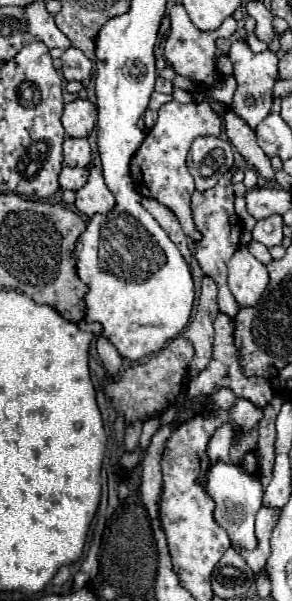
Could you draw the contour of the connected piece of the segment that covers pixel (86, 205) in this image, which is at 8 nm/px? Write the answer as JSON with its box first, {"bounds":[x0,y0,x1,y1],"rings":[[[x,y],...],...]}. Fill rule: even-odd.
{"bounds":[76,167,116,217],"rings":[[[98,167],[90,169],[90,179],[86,183],[86,187],[82,187],[80,191],[76,191],[76,209],[88,217],[96,215],[96,213],[110,213],[112,207],[116,205],[114,195],[110,193],[110,189],[104,183],[104,175]]]}

